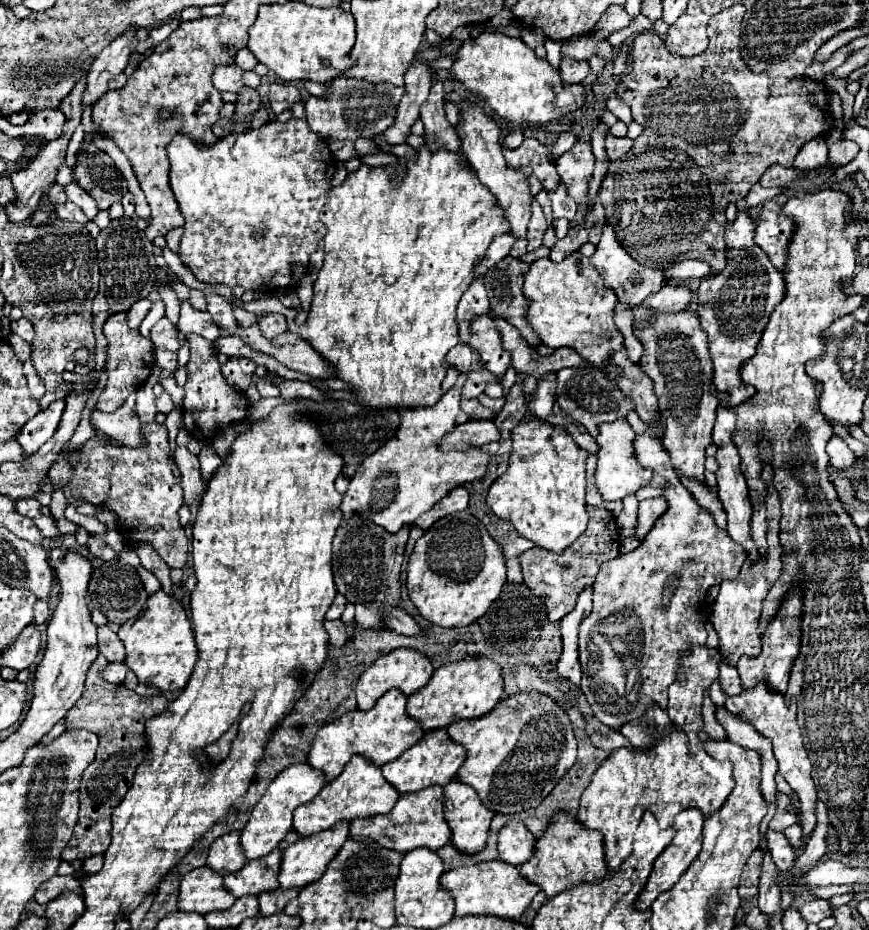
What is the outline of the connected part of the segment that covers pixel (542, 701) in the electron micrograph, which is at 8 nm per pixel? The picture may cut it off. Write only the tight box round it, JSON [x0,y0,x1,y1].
[447,691,577,813]

